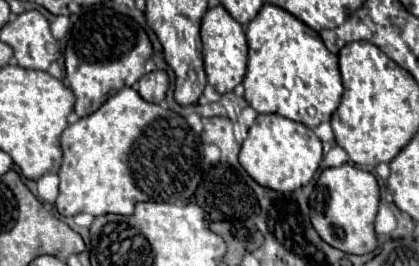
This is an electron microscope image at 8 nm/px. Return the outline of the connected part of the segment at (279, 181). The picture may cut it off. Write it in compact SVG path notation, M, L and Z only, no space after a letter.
M259 115L241 145L239 163L263 187L289 193L311 181L323 159L323 147L313 129L281 115Z

